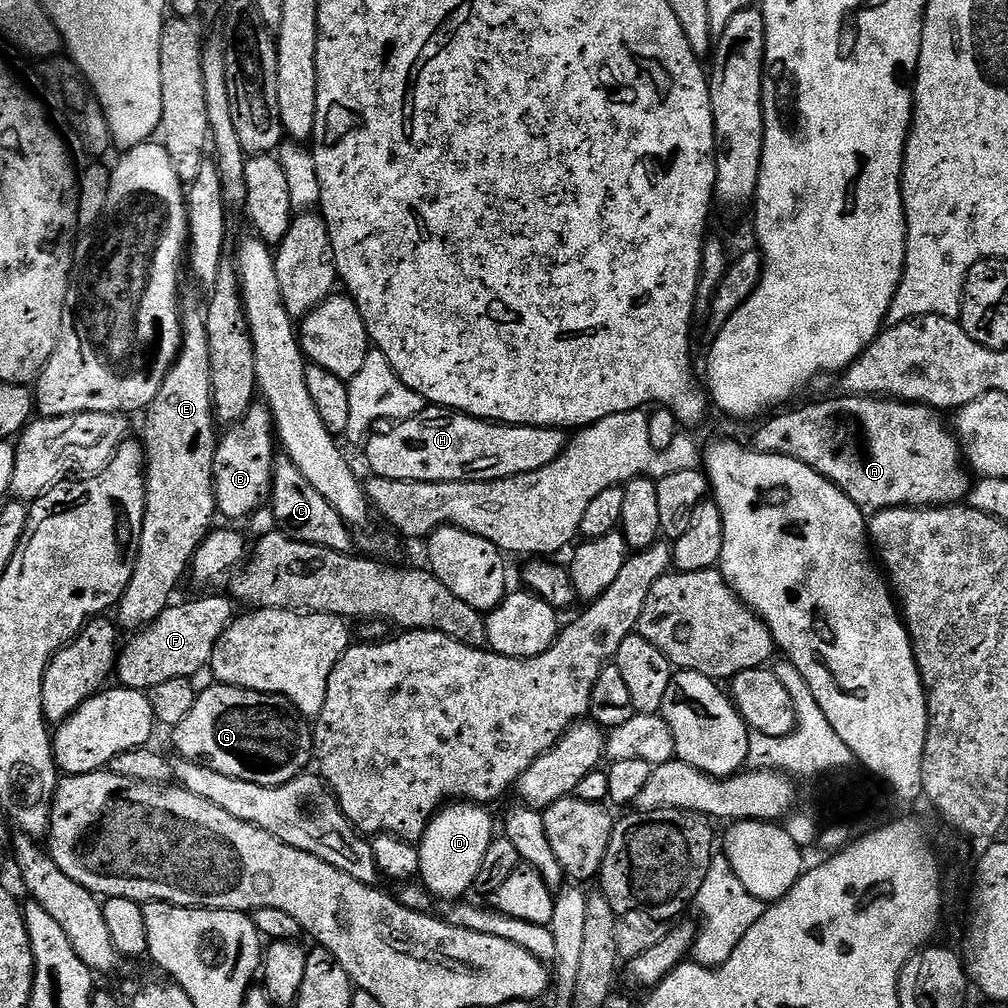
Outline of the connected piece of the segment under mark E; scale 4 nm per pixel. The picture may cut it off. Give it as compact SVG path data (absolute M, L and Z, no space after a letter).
M192 304L182 312L182 343L180 355L166 374L158 398L146 410L148 421L144 424L142 443L146 453L146 514L142 522L142 538L138 546L138 558L134 574L126 586L118 605L118 624L125 633L135 634L141 628L150 627L173 603L172 595L183 576L190 572L196 552L204 544L209 532L213 531L212 519L217 519L216 491L214 490L214 458L218 443L218 421L212 408L212 366L210 364L210 338L208 317L205 309Z

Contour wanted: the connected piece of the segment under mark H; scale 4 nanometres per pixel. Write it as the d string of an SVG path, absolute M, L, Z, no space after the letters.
M435 406L425 407L417 416L393 423L389 428L389 432L377 431L367 437L370 472L372 476L406 482L501 480L530 474L550 466L570 443L563 428L497 424Z

